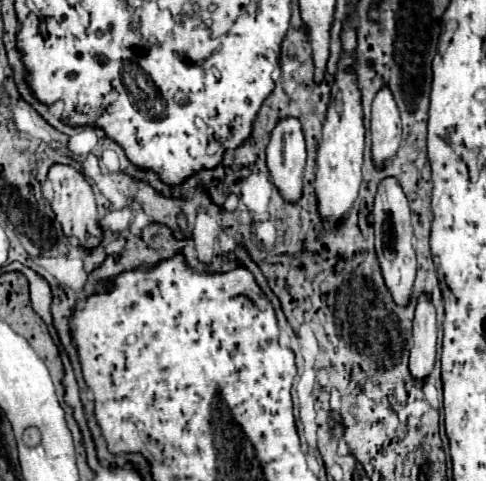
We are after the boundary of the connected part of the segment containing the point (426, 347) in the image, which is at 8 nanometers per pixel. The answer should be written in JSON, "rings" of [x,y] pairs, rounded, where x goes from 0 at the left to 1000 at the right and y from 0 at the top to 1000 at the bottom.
{"rings":[[[868,613],[860,626],[860,638],[856,638],[852,688],[848,688],[852,717],[844,726],[844,755],[840,755],[840,767],[860,796],[868,796],[893,767],[899,736],[899,692],[893,634],[885,630],[881,613]]]}

